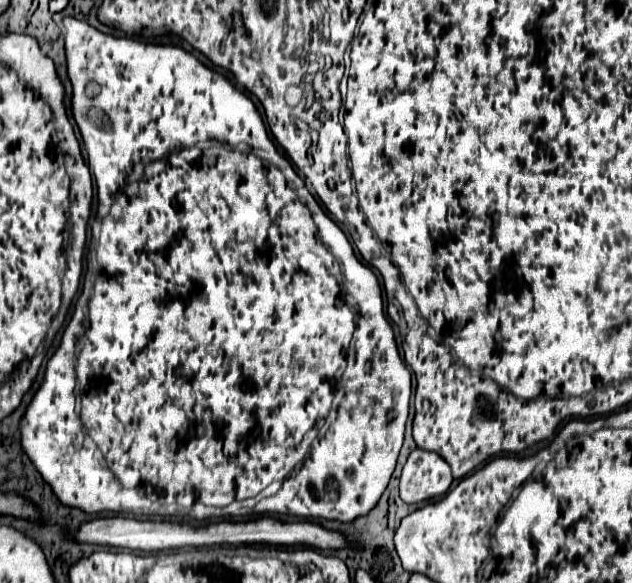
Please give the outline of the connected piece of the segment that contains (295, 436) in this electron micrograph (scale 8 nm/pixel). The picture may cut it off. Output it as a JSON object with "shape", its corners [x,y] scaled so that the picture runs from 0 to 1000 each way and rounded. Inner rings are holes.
{"shape":[[[101,29],[101,50],[108,132],[117,149],[114,194],[136,245],[139,283],[155,317],[155,345],[174,345],[174,358],[171,372],[161,379],[158,420],[152,427],[161,465],[149,482],[149,506],[136,533],[136,551],[127,551],[123,557],[127,544],[120,540],[104,561],[92,602],[73,626],[70,657],[57,671],[35,719],[35,767],[47,791],[66,811],[70,825],[79,828],[95,863],[123,870],[136,880],[196,877],[215,883],[244,880],[261,889],[266,882],[278,882],[318,895],[351,889],[354,866],[402,852],[427,828],[446,825],[437,849],[408,859],[400,873],[389,873],[375,885],[446,880],[481,890],[532,890],[544,897],[579,883],[598,863],[620,818],[627,784],[638,763],[639,729],[649,698],[649,635],[630,609],[623,568],[608,540],[604,496],[595,472],[563,444],[544,396],[487,329],[460,280],[438,261],[402,177],[354,129],[329,118],[285,81],[225,74],[199,63],[184,67],[117,29]],[[383,245],[392,249],[392,262],[370,259],[370,252]],[[218,280],[231,280],[228,304],[209,310]],[[557,575],[560,626],[551,630],[547,602]],[[120,647],[123,664],[130,667],[130,708],[120,708]],[[136,743],[149,753],[155,774],[139,774],[133,763]]]}

